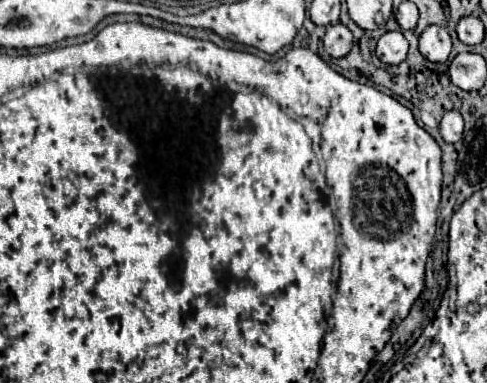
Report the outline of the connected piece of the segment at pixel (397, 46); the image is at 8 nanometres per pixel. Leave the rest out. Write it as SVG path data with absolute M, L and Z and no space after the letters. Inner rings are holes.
M386 32L376 46L376 56L384 64L400 64L408 54L408 40L402 32Z

